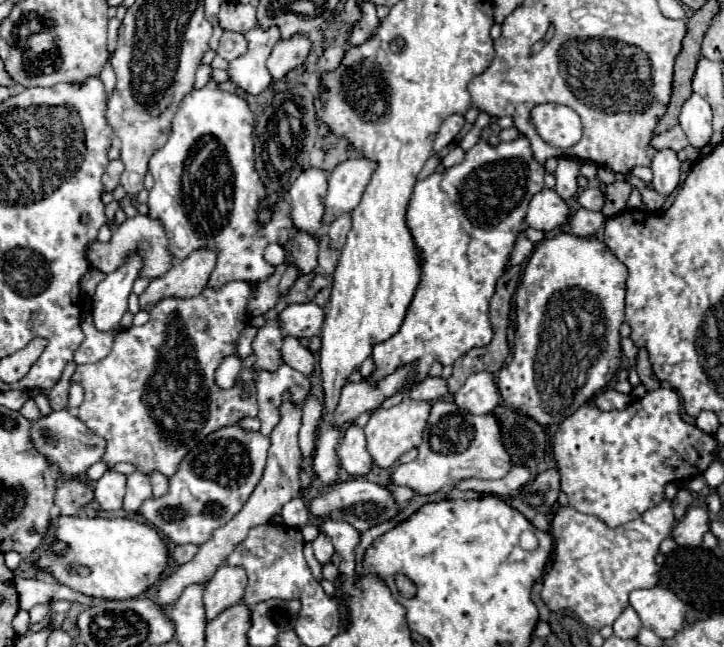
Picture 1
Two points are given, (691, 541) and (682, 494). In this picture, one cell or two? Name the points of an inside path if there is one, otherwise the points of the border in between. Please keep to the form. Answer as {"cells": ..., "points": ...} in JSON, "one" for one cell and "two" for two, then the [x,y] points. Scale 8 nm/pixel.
{"cells":"two","points":[[676,520],[681,520],[685,516],[685,513],[694,504]]}

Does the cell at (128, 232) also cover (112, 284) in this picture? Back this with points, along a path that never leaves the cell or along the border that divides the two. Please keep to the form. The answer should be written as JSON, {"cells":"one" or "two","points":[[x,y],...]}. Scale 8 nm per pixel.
{"cells":"two","points":[[105,275],[113,273],[113,271],[122,267],[129,258],[129,255],[137,254],[142,259],[142,267],[139,271],[140,276]]}

